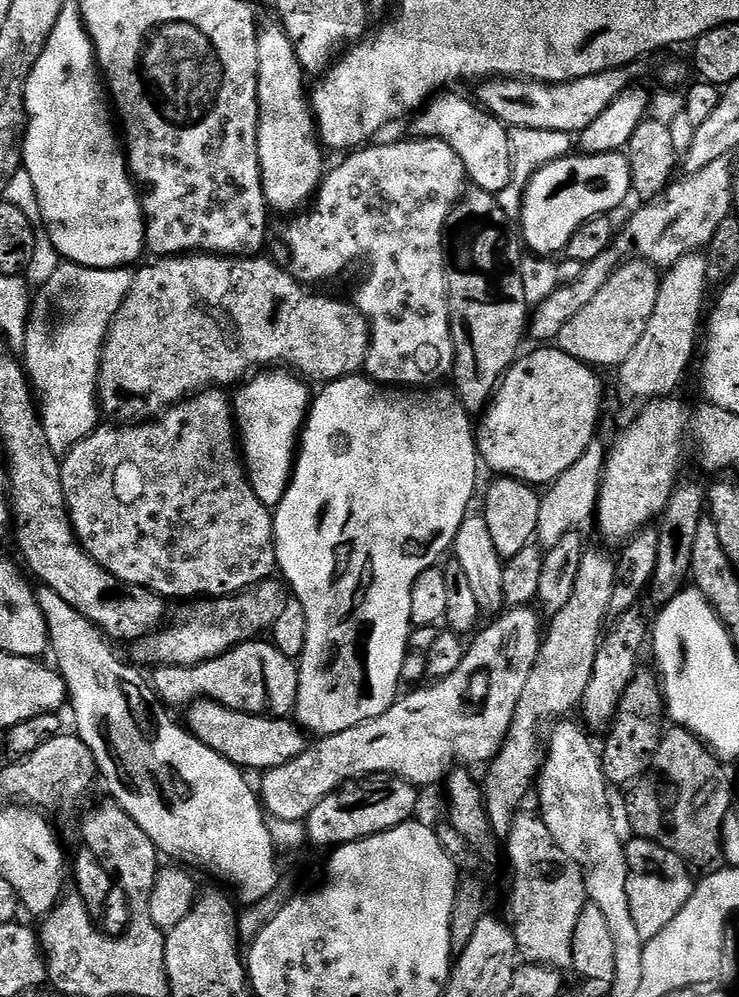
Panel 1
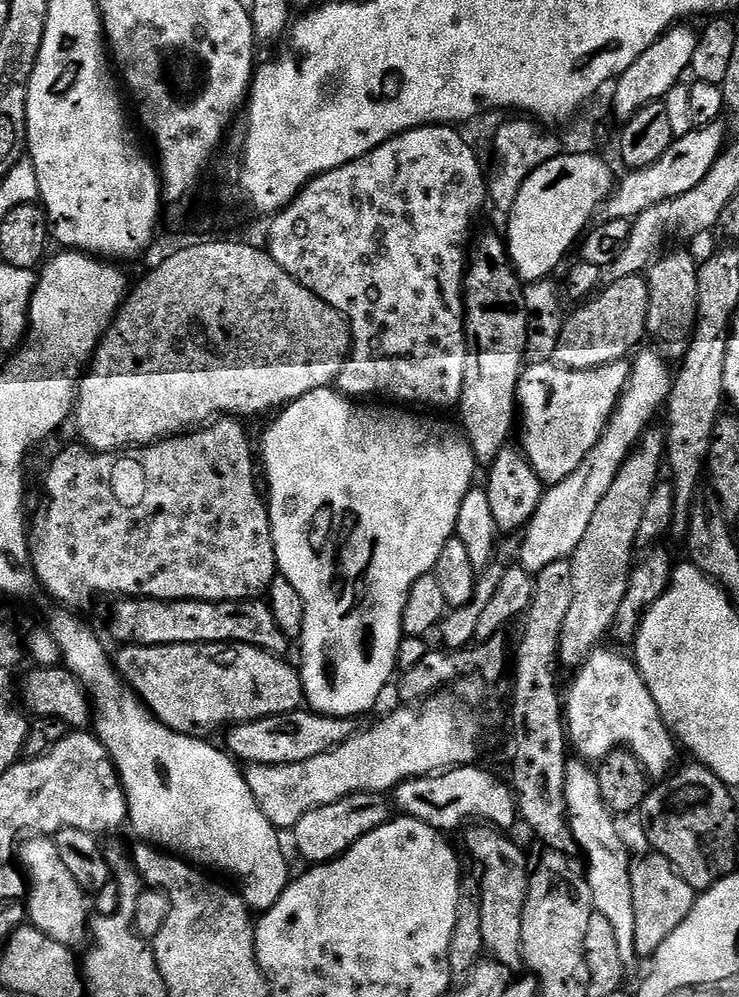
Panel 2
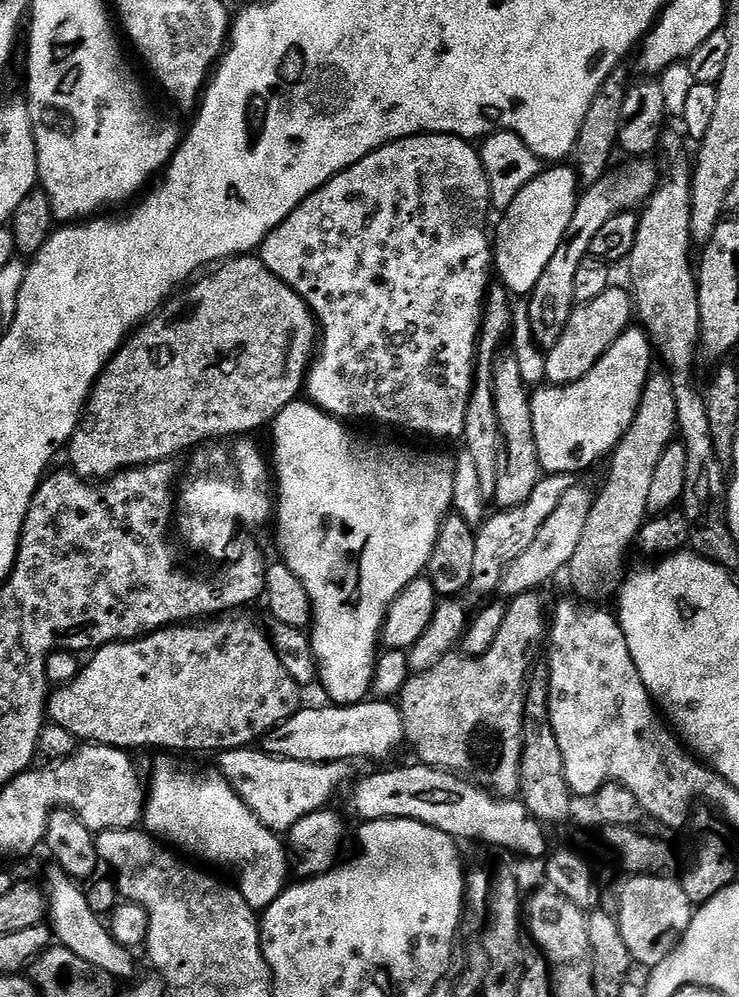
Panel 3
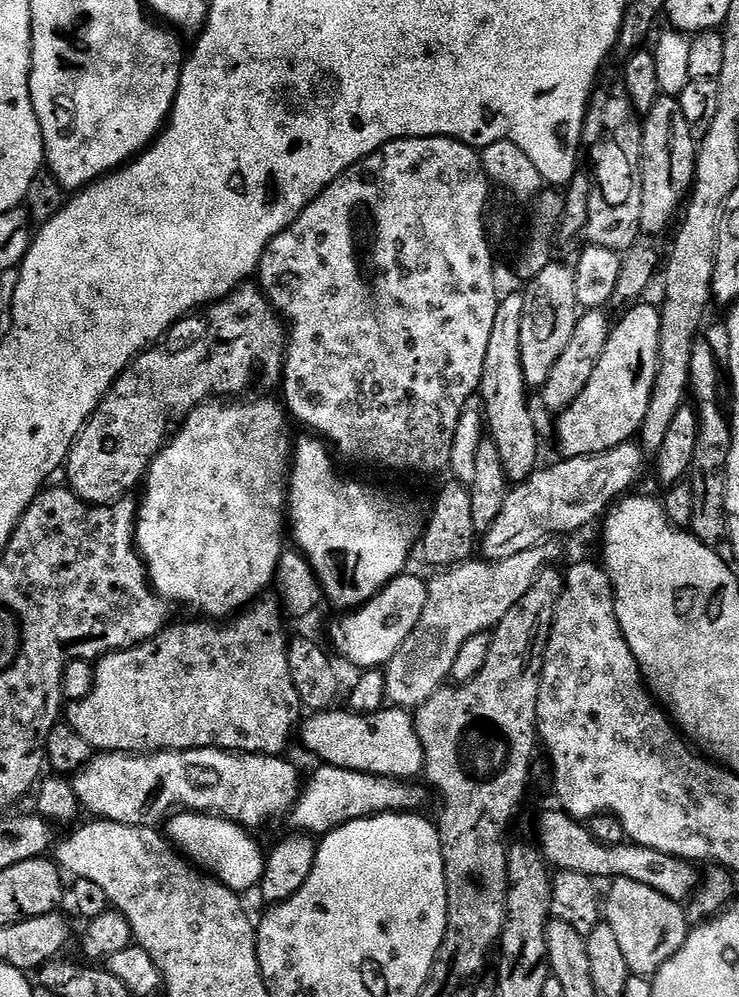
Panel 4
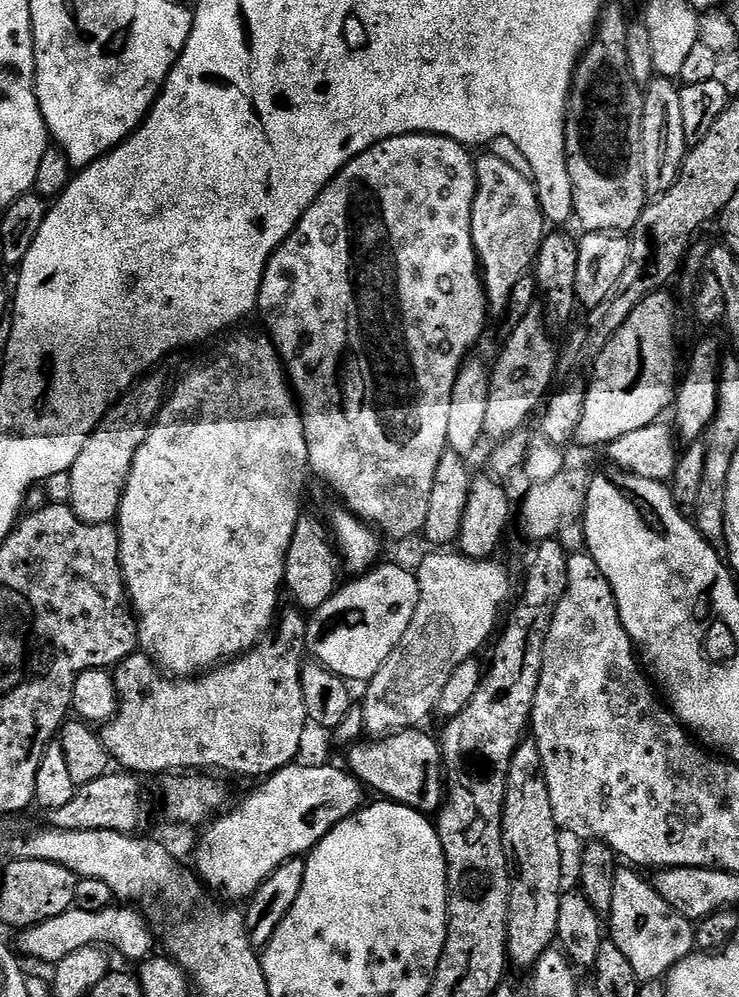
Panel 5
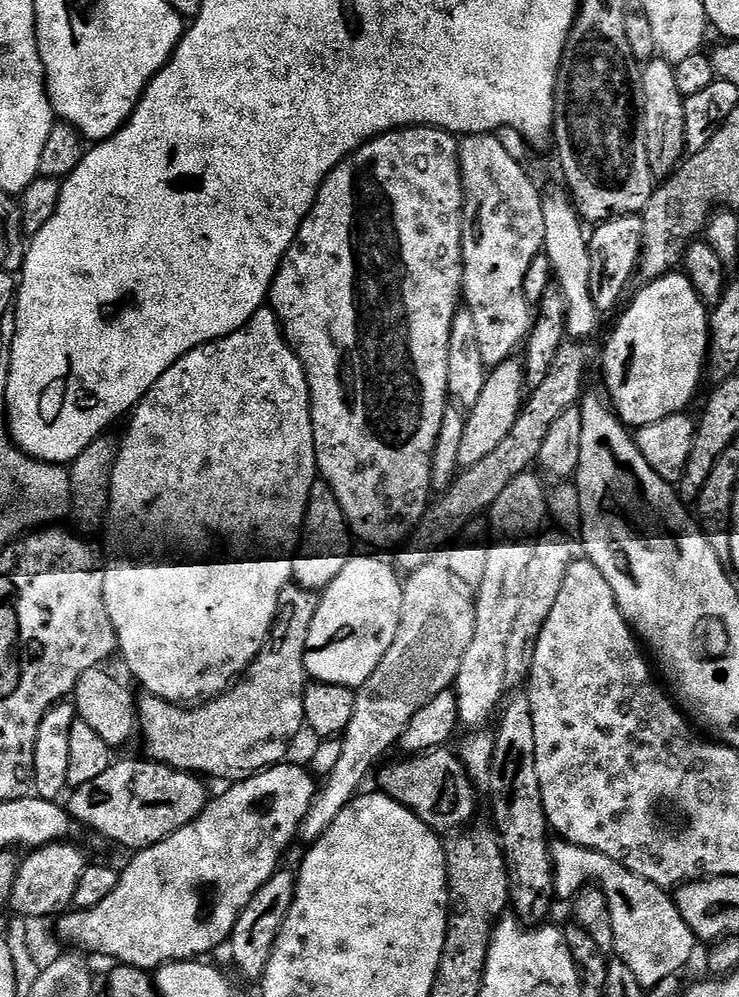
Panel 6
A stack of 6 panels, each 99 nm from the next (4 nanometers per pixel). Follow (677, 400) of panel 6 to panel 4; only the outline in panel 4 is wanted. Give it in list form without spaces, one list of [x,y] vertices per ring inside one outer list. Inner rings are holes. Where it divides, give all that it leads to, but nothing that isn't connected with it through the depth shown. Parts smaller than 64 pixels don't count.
[[[645,302],[637,303],[635,306],[629,307],[628,312],[619,321],[615,321],[612,333],[608,335],[606,342],[606,350],[602,350],[602,358],[598,358],[598,362],[594,366],[594,374],[590,378],[590,382],[586,382],[586,390],[582,390],[582,394],[578,394],[578,398],[574,403],[567,408],[566,411],[559,413],[558,419],[555,421],[555,439],[560,439],[560,453],[561,457],[567,458],[569,456],[593,456],[594,454],[602,454],[606,450],[616,448],[620,444],[627,444],[639,433],[642,422],[646,418],[646,410],[650,406],[650,394],[654,390],[654,382],[658,374],[658,346],[660,345],[660,309],[654,303],[644,304]]]

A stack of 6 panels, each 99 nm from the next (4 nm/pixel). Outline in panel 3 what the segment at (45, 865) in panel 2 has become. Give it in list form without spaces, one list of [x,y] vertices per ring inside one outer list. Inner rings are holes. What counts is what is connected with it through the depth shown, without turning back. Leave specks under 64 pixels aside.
[[[52,866],[48,872],[50,899],[48,902],[47,919],[50,921],[53,937],[58,941],[59,947],[69,948],[78,958],[90,962],[97,972],[106,972],[119,981],[131,981],[136,972],[136,960],[129,949],[123,948],[112,937],[111,931],[106,927],[101,917],[94,910],[90,910],[87,891],[71,876],[66,875],[58,866]],[[49,884],[49,885],[48,885]],[[52,887],[52,892],[51,888]]]

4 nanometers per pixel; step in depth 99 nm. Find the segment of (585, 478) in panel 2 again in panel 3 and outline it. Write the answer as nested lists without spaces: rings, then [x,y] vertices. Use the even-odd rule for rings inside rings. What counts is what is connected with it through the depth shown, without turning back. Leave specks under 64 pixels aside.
[[[569,486],[566,494],[562,494],[562,502],[558,502],[558,510],[546,518],[542,530],[538,530],[538,538],[530,542],[529,548],[506,570],[499,586],[505,597],[521,596],[524,592],[534,592],[543,589],[543,584],[548,584],[556,575],[567,569],[568,563],[574,558],[574,550],[582,538],[582,530],[586,527],[586,518],[590,514],[590,506],[594,499],[593,493],[588,493],[584,488]]]

